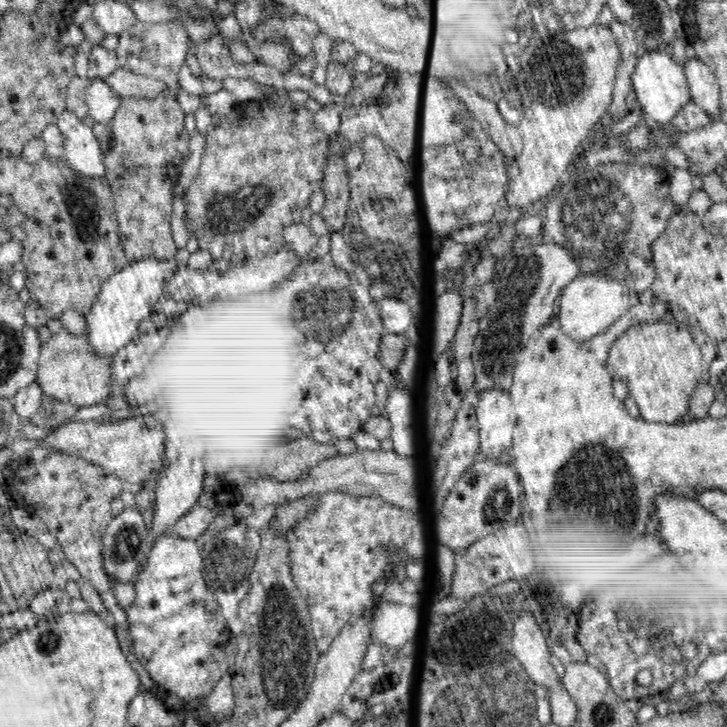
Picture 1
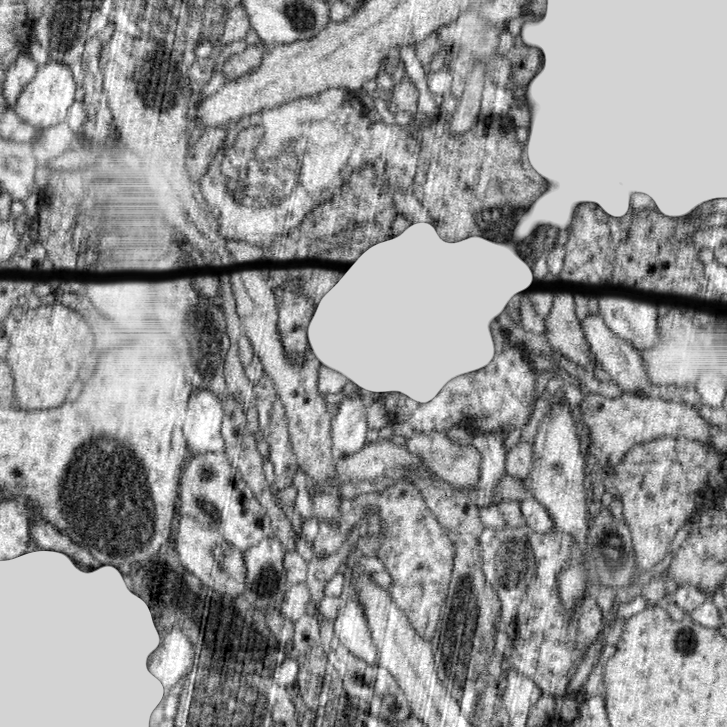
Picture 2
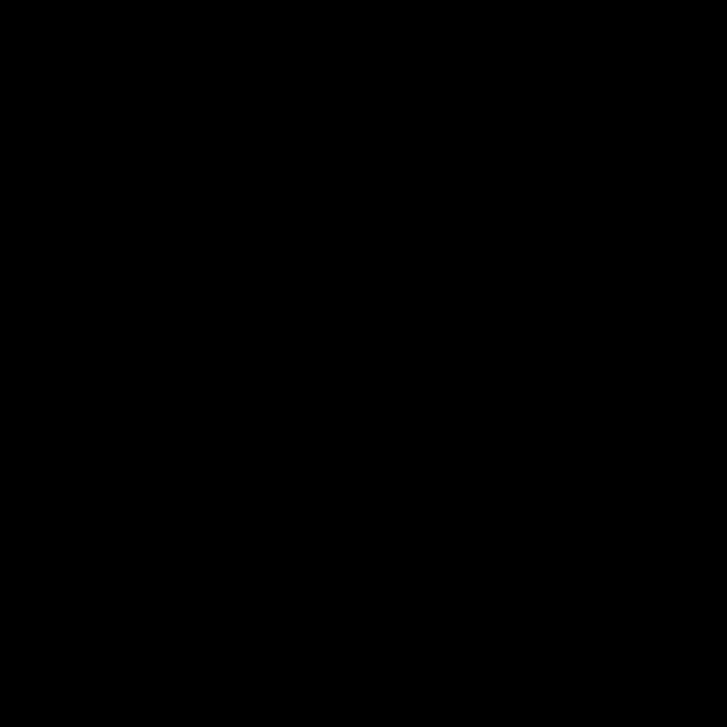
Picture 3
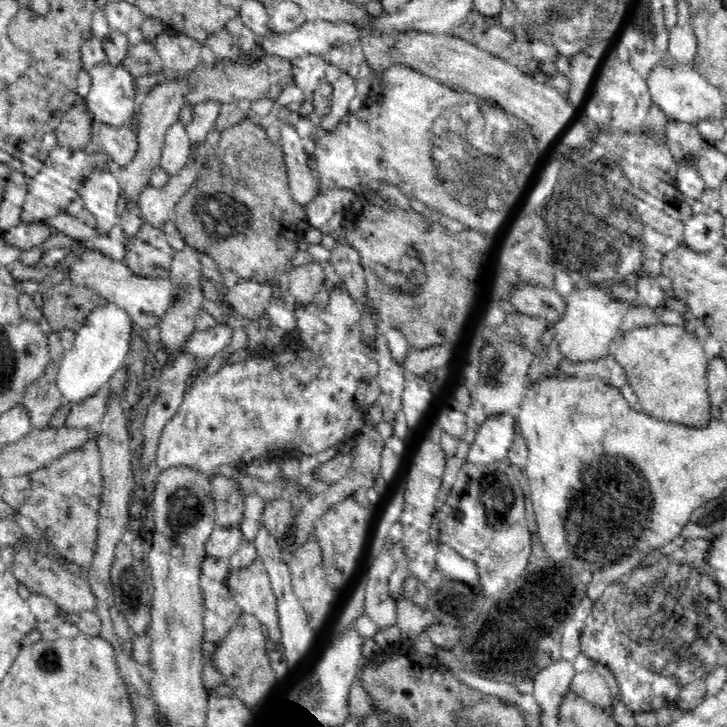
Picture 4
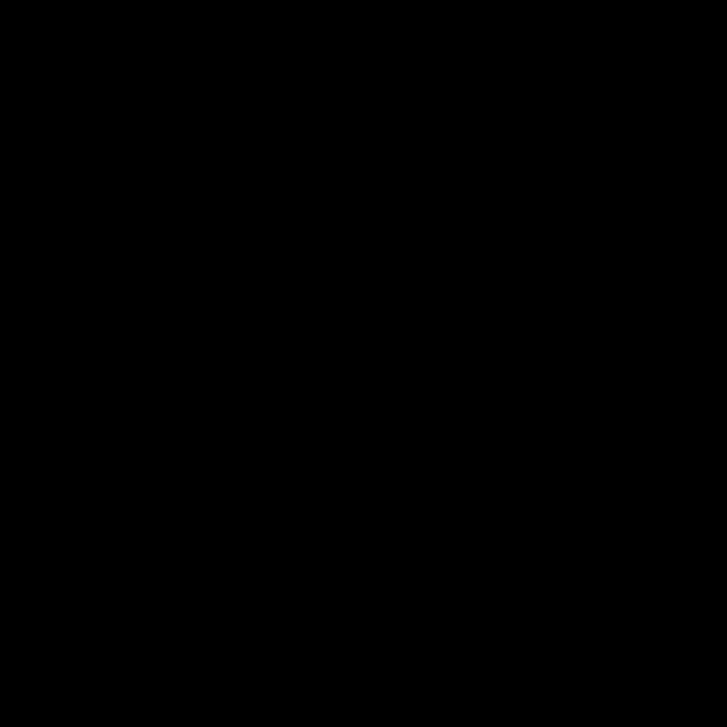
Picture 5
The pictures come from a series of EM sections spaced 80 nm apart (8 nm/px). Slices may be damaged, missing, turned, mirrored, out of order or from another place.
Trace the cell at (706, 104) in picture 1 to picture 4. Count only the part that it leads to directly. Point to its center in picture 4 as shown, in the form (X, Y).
(683, 48)

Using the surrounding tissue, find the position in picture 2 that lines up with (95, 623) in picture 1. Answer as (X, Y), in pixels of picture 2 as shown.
(638, 617)

